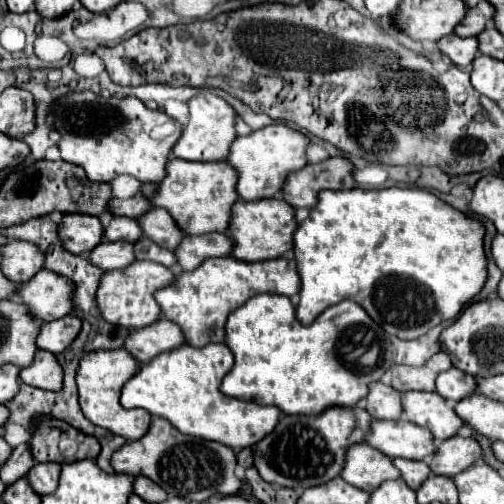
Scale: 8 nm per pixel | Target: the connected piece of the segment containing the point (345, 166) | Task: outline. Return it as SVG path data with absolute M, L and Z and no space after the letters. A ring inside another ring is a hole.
M328 158L318 164L308 164L302 170L288 176L282 190L284 200L292 208L314 208L318 204L318 194L326 188L330 190L350 190L356 186L352 176L354 164L344 158Z

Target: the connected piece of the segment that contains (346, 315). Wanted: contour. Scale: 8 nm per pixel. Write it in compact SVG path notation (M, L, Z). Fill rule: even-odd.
M258 294L236 308L226 322L226 346L234 354L234 368L222 380L220 390L234 398L278 406L284 414L320 414L332 406L356 406L368 394L368 386L392 366L394 352L390 336L352 300L324 310L314 324L304 326L296 318L296 308L288 296Z

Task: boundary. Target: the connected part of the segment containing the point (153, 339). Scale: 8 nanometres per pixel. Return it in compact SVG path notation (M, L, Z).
M160 318L158 322L146 326L146 328L138 328L130 334L130 338L126 338L124 348L140 362L150 362L152 358L156 358L158 354L166 352L166 350L174 350L180 348L182 344L186 344L186 338L182 334L182 330L166 320Z

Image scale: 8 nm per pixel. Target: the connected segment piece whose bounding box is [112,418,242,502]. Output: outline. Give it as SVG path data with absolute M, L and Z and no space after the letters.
M154 418L150 430L140 440L126 442L120 450L116 450L112 456L112 468L124 474L142 474L164 488L170 496L180 496L190 502L204 502L214 494L236 494L242 484L234 474L236 454L232 448L186 436L162 418Z

